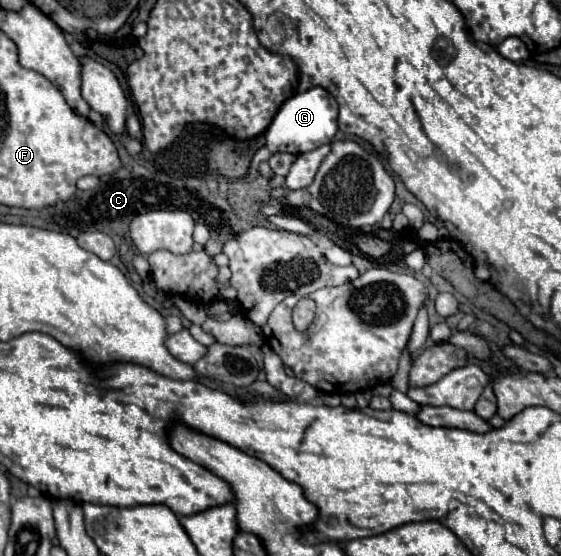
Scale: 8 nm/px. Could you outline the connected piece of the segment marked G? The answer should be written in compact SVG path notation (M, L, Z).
M312 87L304 93L296 93L280 105L270 127L266 129L266 133L264 133L266 149L270 153L286 151L292 155L314 151L316 147L330 143L334 139L334 135L338 131L336 119L338 119L338 105L336 105L336 99L326 89Z

